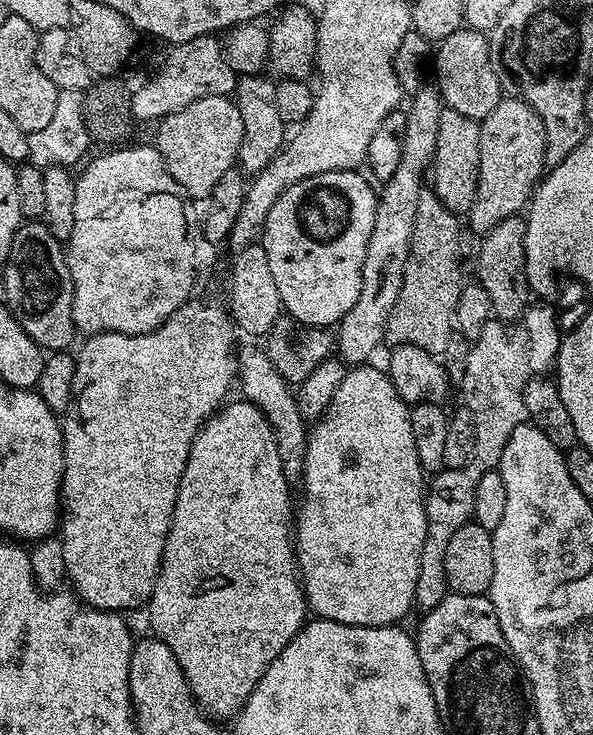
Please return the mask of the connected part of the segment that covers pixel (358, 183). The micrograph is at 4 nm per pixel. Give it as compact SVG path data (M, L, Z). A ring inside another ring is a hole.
M359 171L327 172L300 180L280 195L264 223L262 243L270 258L270 274L278 286L283 311L293 320L328 328L339 325L350 306L358 302L362 290L362 266L366 262L366 246L370 230L374 230L374 214L378 193L362 182Z

